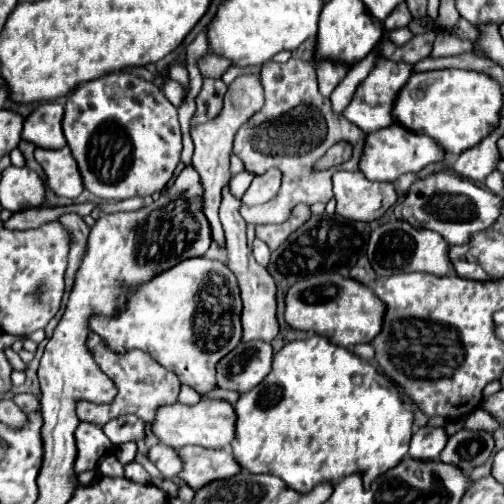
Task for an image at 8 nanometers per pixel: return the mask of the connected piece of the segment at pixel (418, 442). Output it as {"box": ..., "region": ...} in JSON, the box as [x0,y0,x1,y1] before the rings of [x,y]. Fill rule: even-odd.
{"box":[408,426,448,460],"region":[[[422,426],[410,442],[410,452],[408,456],[416,460],[436,460],[440,452],[444,450],[448,442],[448,434],[444,428],[434,428],[434,426]]]}

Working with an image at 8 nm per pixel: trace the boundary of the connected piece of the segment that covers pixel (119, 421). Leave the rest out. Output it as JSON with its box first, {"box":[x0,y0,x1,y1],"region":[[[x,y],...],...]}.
{"box":[104,414,146,446],"region":[[[132,414],[128,416],[118,416],[112,422],[108,422],[108,426],[104,426],[104,432],[108,434],[108,438],[118,446],[124,442],[138,442],[146,438],[146,430],[144,430],[144,422]]]}

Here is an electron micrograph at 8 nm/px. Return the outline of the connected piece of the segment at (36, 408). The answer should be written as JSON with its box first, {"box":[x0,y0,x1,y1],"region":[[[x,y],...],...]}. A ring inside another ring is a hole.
{"box":[14,394,40,414],"region":[[[18,394],[18,396],[14,396],[14,402],[16,402],[26,414],[40,412],[40,398],[34,396],[34,394]]]}

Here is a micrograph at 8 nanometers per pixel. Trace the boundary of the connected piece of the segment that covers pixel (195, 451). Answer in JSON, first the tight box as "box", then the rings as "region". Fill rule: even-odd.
{"box":[178,445,242,490],"region":[[[188,445],[180,448],[178,455],[184,464],[180,478],[186,480],[192,490],[198,490],[204,484],[210,484],[212,480],[218,480],[218,478],[236,476],[236,472],[242,470],[240,464],[232,460],[230,448],[204,451],[204,448],[191,448]]]}

